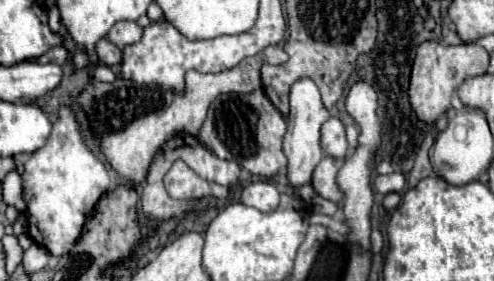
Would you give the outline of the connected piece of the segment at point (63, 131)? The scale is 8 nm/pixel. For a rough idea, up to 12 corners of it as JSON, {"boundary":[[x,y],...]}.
{"boundary":[[58,110],[24,164],[28,236],[62,256],[108,180],[100,151]]}

